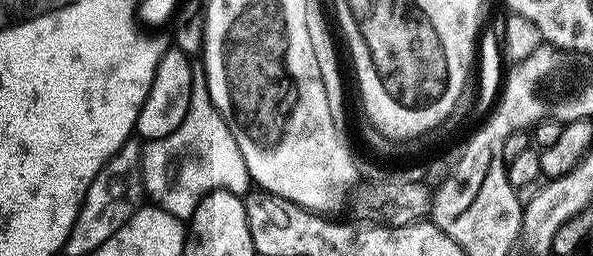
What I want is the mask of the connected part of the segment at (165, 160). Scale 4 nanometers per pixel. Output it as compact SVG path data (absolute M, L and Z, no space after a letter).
M202 66L192 67L193 90L189 94L189 114L185 114L185 122L160 140L150 141L143 148L143 187L148 197L152 196L154 203L158 207L164 208L169 214L173 214L179 220L190 221L192 214L197 210L197 206L211 192L216 192L218 188L223 188L227 192L237 192L240 194L248 191L252 179L247 173L245 158L241 158L241 150L231 133L231 124L224 113L217 106L213 106L213 98L209 94L207 85L207 69Z

